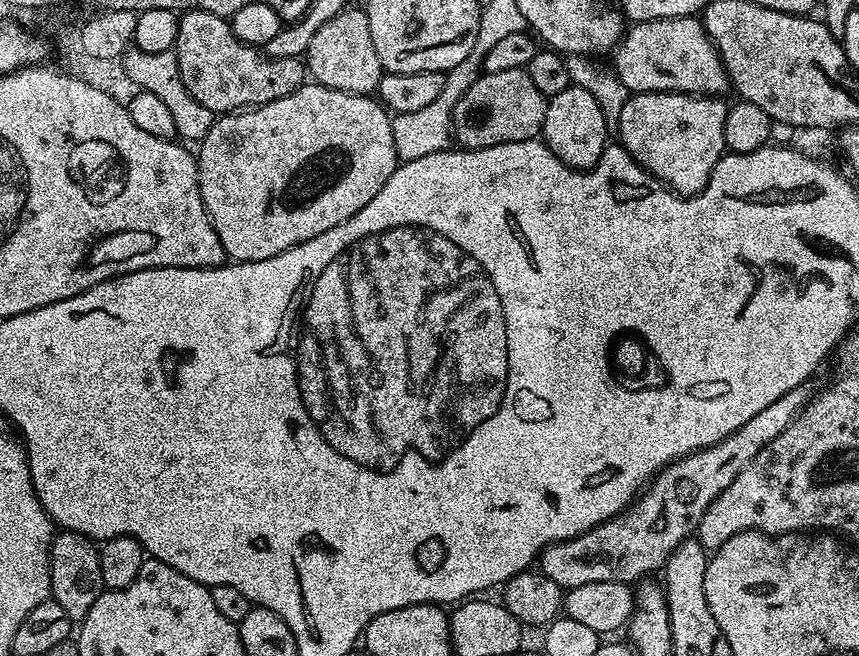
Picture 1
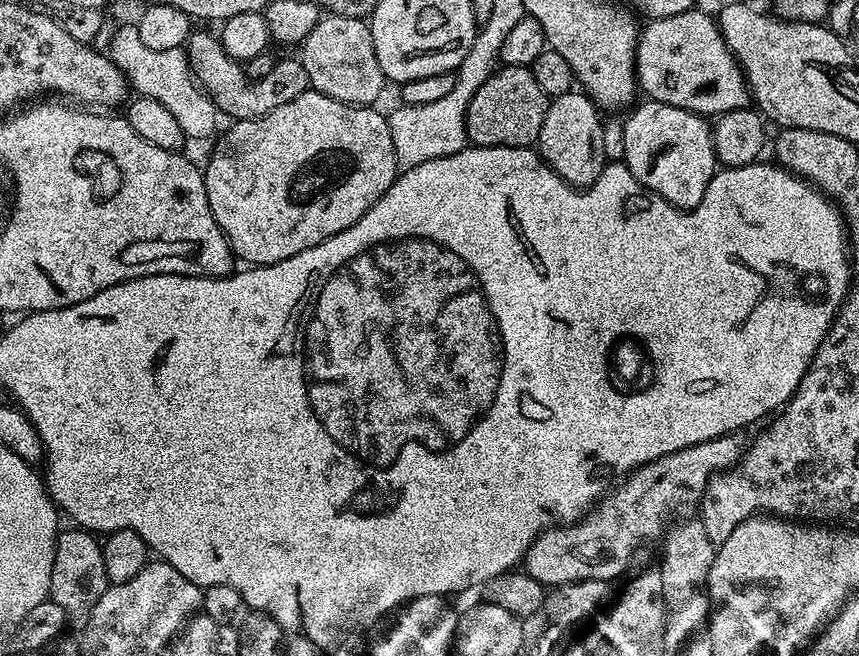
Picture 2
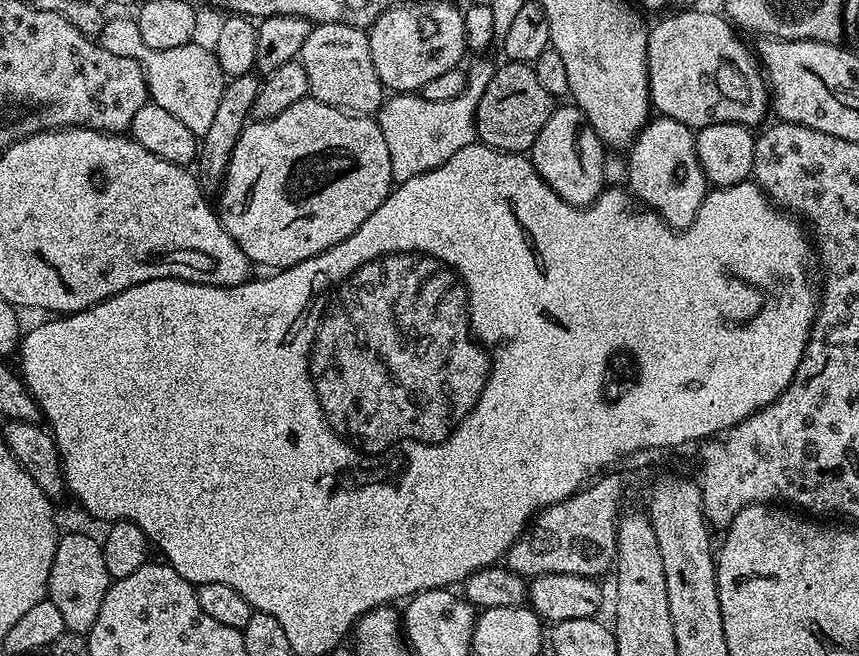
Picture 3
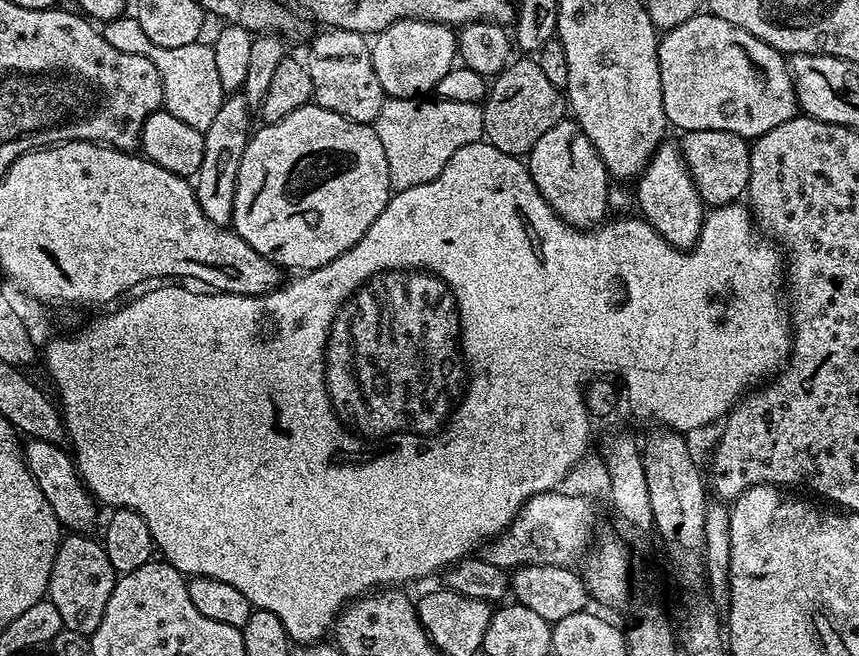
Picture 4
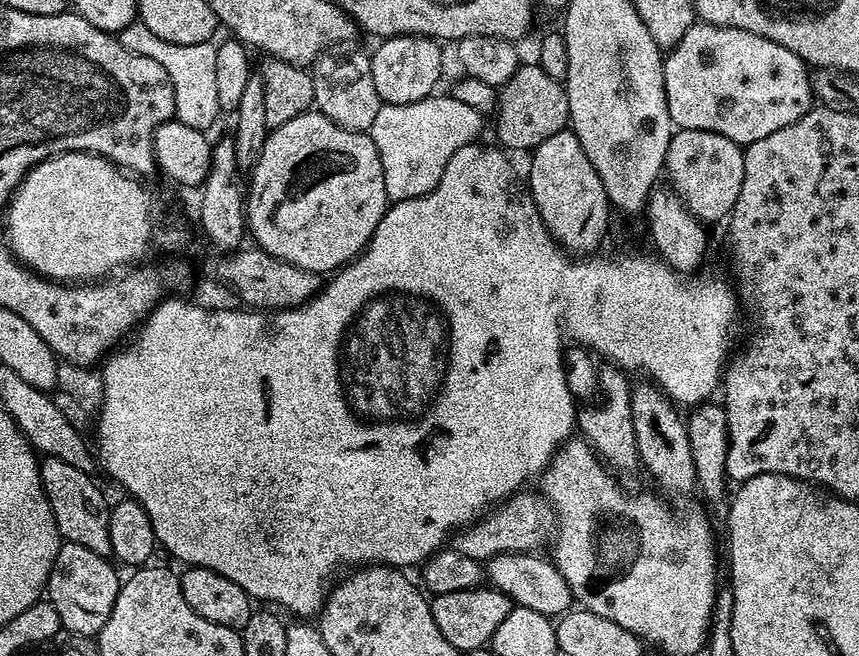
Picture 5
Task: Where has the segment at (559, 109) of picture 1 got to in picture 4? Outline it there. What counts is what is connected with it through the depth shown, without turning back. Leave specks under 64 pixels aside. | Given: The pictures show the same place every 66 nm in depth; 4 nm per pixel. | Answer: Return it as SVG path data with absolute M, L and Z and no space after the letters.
M565 118L558 126L546 130L529 150L526 163L542 198L546 198L553 213L562 217L571 228L594 228L607 217L604 215L608 212L608 168L575 119Z

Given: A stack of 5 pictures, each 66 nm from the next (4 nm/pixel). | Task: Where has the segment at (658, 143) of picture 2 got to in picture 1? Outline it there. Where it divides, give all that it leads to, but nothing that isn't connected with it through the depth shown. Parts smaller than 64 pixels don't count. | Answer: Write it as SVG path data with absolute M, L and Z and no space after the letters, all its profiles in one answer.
M637 92L629 95L626 106L622 106L619 143L667 188L680 196L696 196L708 185L714 166L726 152L724 131L729 105L722 101L720 96L691 96L685 92Z

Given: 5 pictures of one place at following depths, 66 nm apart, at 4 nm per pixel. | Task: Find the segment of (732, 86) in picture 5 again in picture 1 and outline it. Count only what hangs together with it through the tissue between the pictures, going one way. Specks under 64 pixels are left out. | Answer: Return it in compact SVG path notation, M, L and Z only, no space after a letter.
M675 16L661 20L641 20L625 31L624 39L616 45L614 73L629 93L637 92L685 92L691 96L720 96L729 91L730 81L718 50L706 34L703 23L696 16Z

